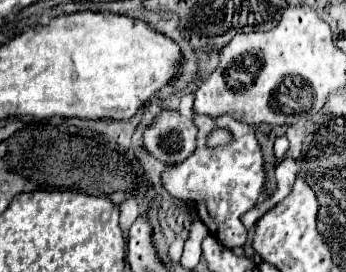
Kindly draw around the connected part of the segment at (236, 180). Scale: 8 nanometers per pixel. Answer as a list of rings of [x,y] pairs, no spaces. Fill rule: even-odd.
[[[194,115],[194,125],[198,129],[194,153],[186,161],[162,171],[162,187],[168,191],[168,195],[176,199],[194,201],[194,209],[200,221],[210,229],[210,233],[218,241],[222,241],[226,249],[234,249],[238,245],[244,245],[248,239],[248,229],[242,223],[242,215],[258,203],[258,197],[266,189],[264,155],[256,139],[254,127],[244,121],[236,121],[228,115],[216,119],[208,115]],[[216,127],[228,129],[234,137],[232,143],[224,149],[206,147],[206,135]]]

